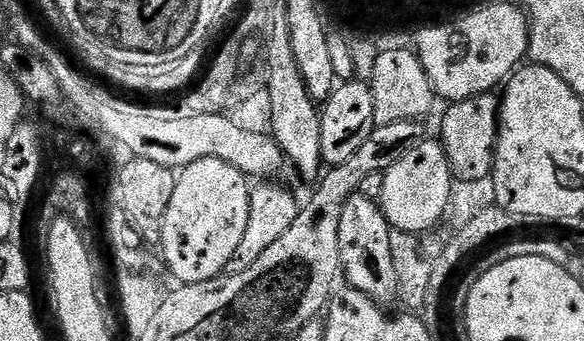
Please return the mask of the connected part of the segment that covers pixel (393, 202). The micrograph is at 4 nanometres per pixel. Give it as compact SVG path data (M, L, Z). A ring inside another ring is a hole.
M441 140L418 141L412 151L384 171L384 195L380 204L391 230L425 235L437 221L443 220L455 180Z

